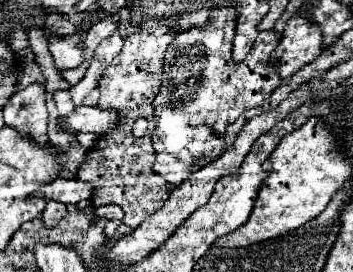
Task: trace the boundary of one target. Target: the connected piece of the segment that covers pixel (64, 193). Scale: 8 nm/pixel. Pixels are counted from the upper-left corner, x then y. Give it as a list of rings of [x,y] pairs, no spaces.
[[[56,178],[50,184],[40,186],[34,196],[44,196],[46,200],[56,200],[62,204],[78,204],[92,196],[92,186],[76,178]]]

